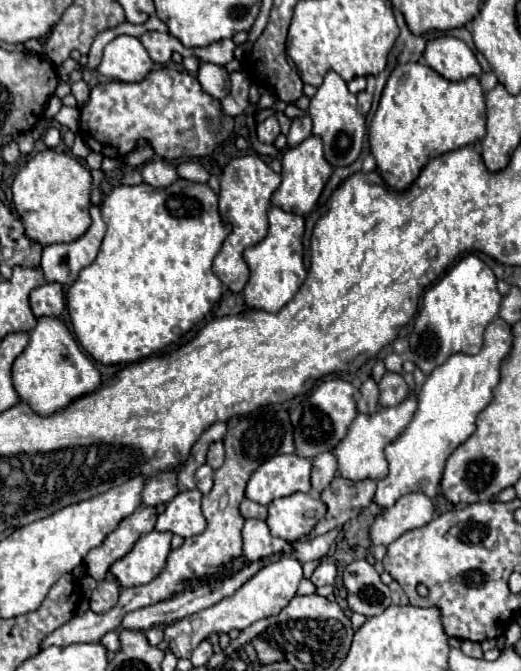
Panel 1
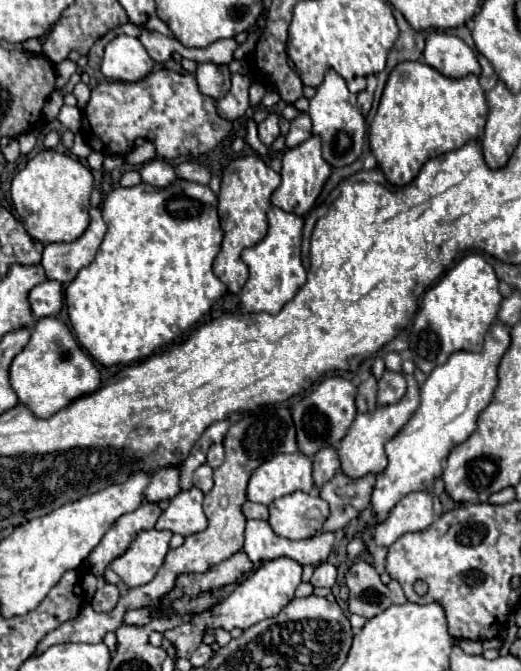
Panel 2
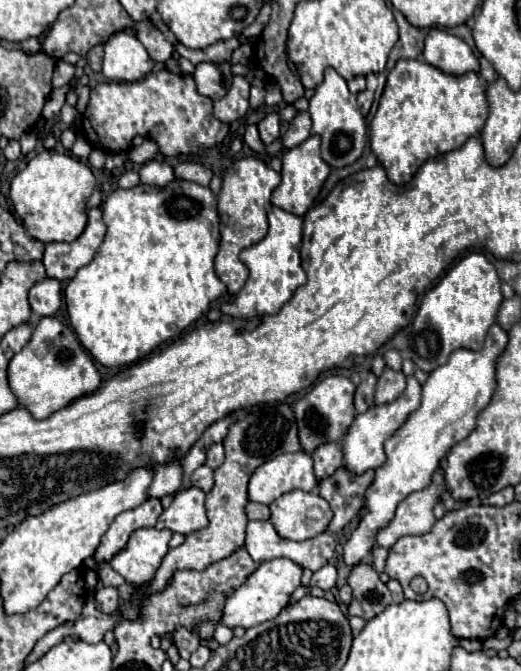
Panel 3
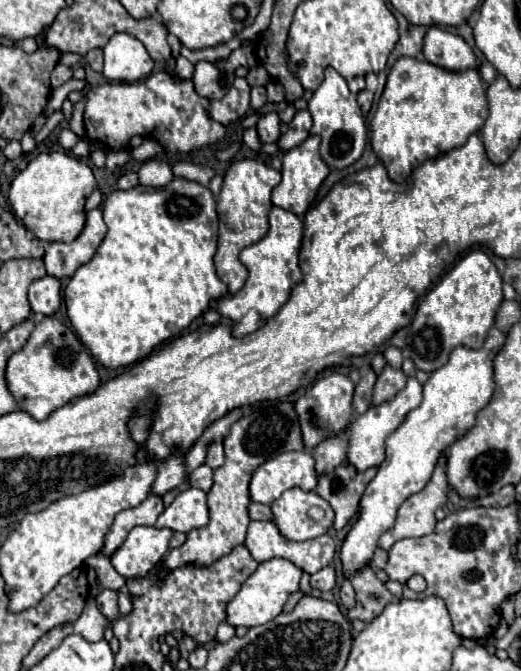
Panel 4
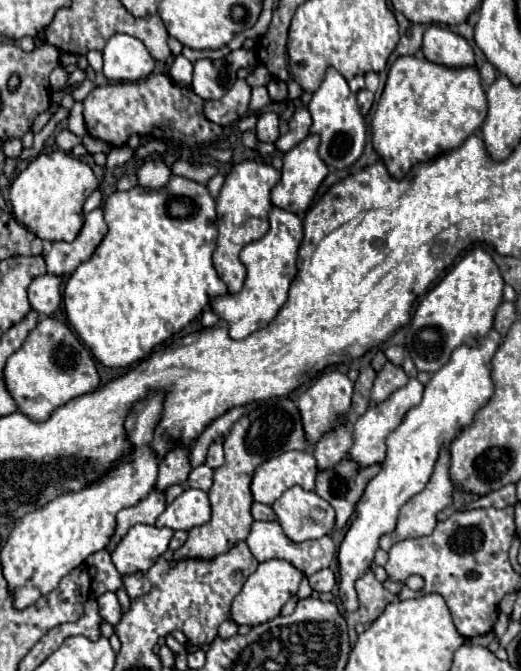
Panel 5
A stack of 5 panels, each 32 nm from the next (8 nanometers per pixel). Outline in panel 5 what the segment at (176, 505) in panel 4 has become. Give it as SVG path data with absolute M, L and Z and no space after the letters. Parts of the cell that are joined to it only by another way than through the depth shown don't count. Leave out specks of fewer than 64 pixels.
M186 488L156 520L156 526L168 526L172 530L192 530L210 520L210 500L204 490Z

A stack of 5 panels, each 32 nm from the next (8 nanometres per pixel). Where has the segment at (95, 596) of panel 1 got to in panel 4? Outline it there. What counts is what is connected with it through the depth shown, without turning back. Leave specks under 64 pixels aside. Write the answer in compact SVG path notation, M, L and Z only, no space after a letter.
M104 590L104 592L100 592L98 598L96 598L96 602L98 602L100 612L102 612L110 622L114 622L114 620L120 616L120 612L118 612L118 594L116 594L114 590Z

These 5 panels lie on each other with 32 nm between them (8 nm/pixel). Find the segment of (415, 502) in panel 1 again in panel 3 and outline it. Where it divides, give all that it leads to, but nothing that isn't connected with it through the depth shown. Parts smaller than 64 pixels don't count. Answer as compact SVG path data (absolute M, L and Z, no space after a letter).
M438 470L432 476L430 486L404 498L396 510L392 524L388 528L380 530L378 546L388 550L402 536L420 536L420 534L430 532L436 522L434 506L442 500L440 498L440 484L444 486L444 472L442 470Z

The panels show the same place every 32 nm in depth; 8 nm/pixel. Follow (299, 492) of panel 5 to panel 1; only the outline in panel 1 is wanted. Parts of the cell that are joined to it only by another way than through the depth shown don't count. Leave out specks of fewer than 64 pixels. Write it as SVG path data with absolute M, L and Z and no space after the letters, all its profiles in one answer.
M294 492L268 504L270 532L284 540L302 540L324 518L326 504L312 494Z

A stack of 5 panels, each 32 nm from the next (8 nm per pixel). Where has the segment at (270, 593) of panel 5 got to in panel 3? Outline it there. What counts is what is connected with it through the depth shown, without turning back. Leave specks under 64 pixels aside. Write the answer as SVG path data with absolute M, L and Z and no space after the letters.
M274 558L274 560L262 562L256 568L256 572L248 576L248 580L236 590L236 596L228 600L228 604L224 606L224 620L220 622L226 624L228 628L236 628L236 626L250 628L276 618L280 610L288 604L288 598L292 596L292 592L300 586L300 576L302 576L302 568L288 558Z

